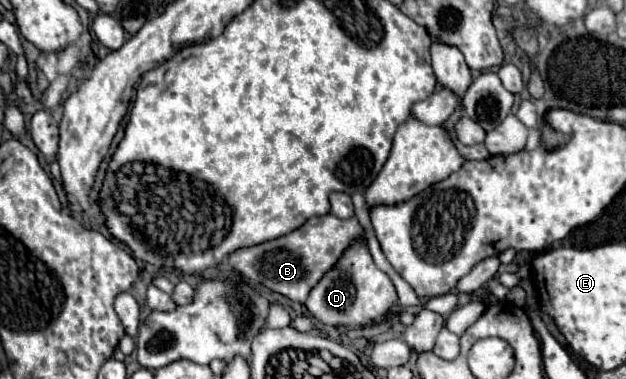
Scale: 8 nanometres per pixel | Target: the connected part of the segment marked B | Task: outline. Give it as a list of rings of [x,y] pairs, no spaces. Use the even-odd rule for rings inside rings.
[[[313,216],[295,232],[233,252],[227,260],[229,264],[247,280],[255,284],[263,284],[269,290],[283,294],[291,302],[303,304],[311,292],[311,288],[335,266],[339,254],[351,246],[351,242],[365,240],[365,230],[359,220],[353,216],[349,220],[341,220],[337,216]]]

